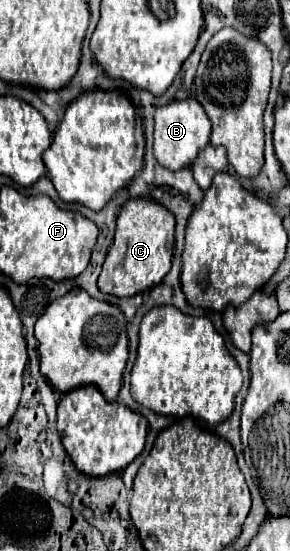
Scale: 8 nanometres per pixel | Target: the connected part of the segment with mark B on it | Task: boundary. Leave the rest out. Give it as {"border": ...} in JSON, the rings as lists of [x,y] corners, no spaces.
{"border":[[[196,98],[186,100],[174,100],[168,106],[162,106],[156,110],[156,130],[154,130],[154,154],[156,160],[168,168],[168,170],[180,170],[188,168],[200,150],[204,150],[210,142],[212,124],[206,116],[202,104]]]}

